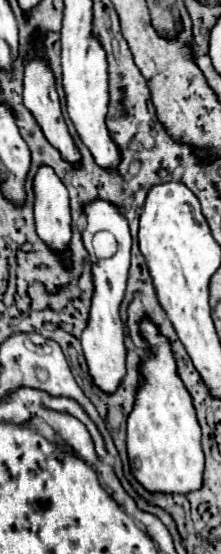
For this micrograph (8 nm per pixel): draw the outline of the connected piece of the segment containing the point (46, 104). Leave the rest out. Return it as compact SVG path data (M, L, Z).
M40 53L40 55L34 55L30 59L24 59L24 105L30 109L30 113L36 117L38 125L42 127L44 131L44 137L48 137L48 141L60 149L60 155L70 161L70 163L78 163L80 161L80 153L66 129L66 123L62 119L62 113L60 113L60 101L58 101L58 93L56 93L56 77L48 65L48 59Z

